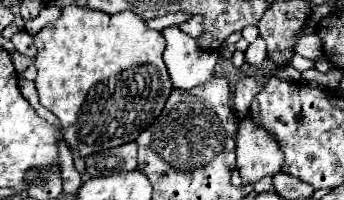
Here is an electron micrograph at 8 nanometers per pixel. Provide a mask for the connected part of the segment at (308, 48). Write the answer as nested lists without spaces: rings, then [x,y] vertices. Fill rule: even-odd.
[[[314,33],[300,37],[294,47],[294,53],[300,57],[306,57],[306,59],[312,59],[312,61],[320,59],[320,39]]]

